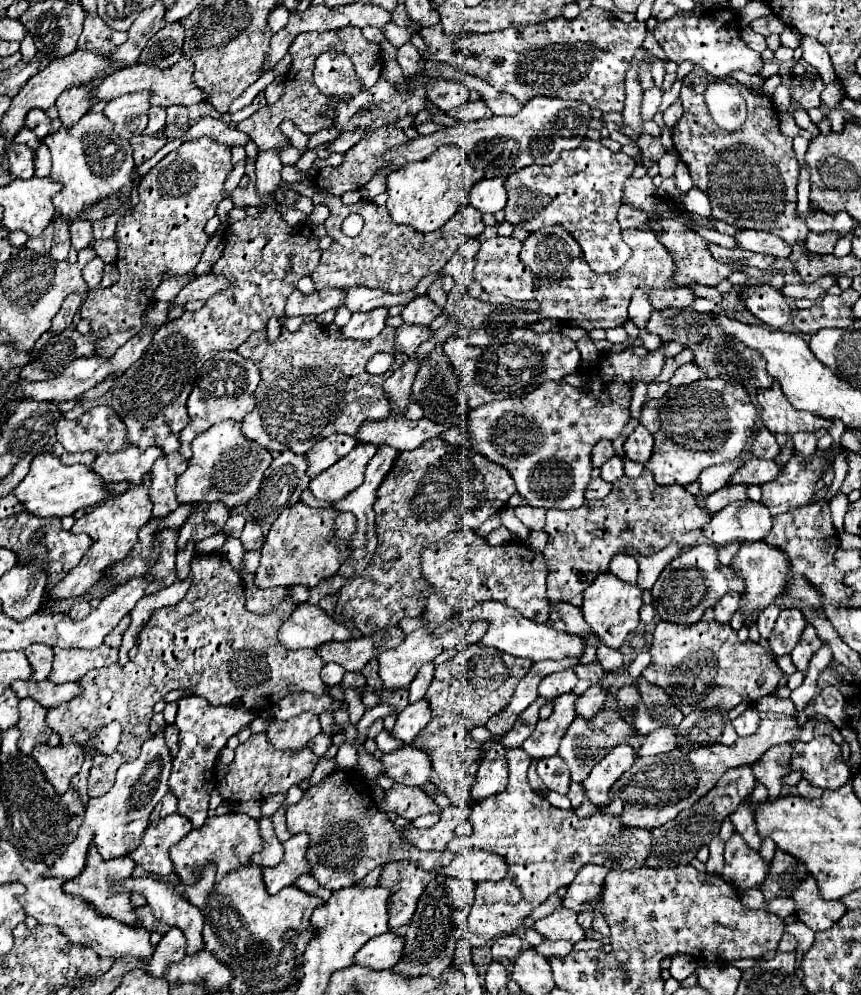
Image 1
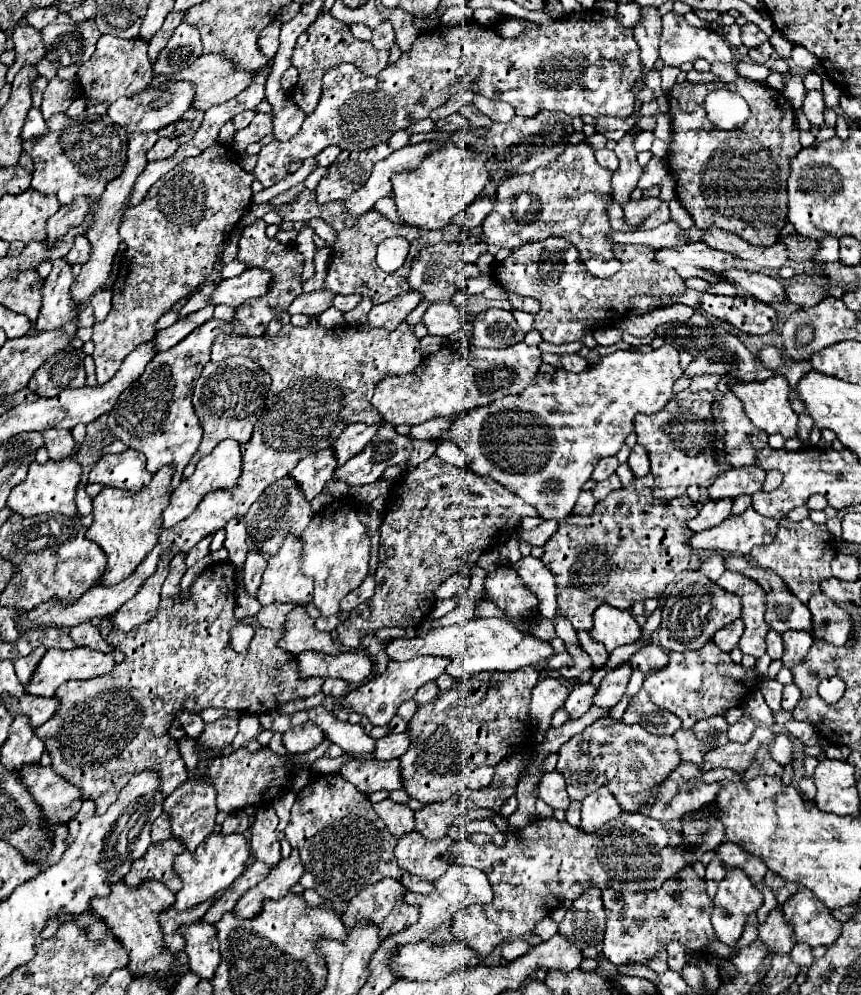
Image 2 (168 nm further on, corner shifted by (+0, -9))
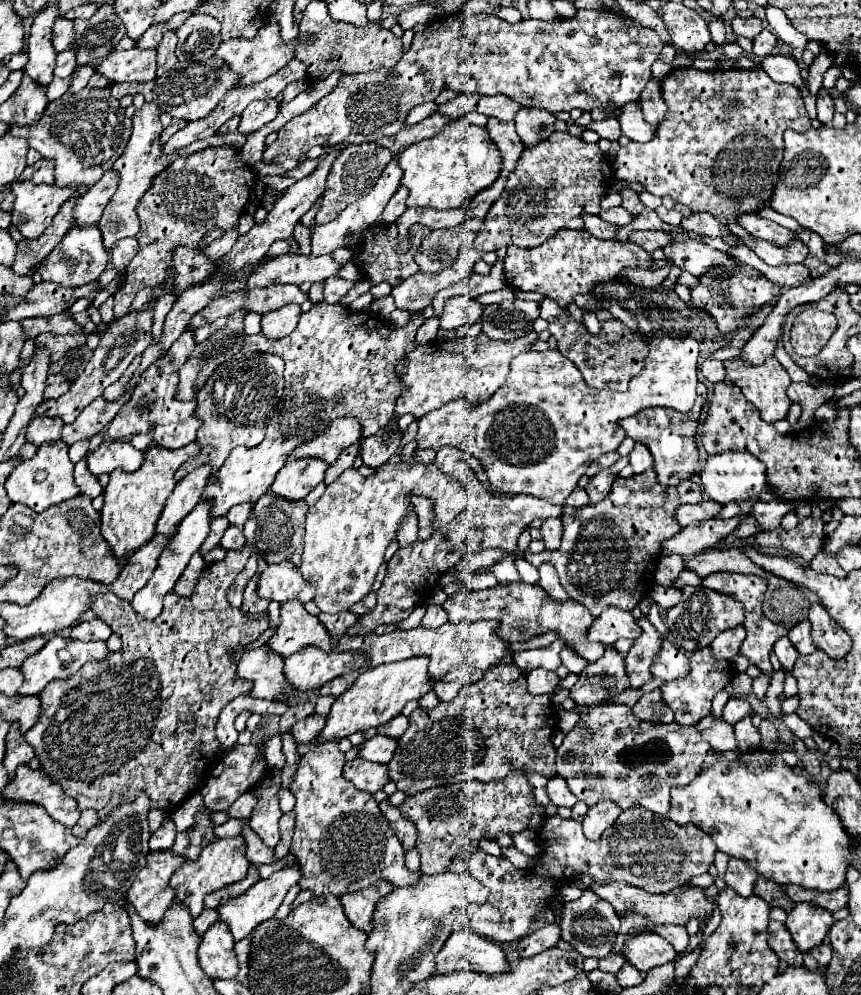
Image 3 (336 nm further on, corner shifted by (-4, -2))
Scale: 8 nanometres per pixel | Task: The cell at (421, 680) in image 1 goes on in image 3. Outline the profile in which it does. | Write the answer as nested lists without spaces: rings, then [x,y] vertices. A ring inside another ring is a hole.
[[[455,680],[455,682],[439,682],[433,690],[437,692],[437,696],[441,698],[441,702],[451,702],[457,694],[459,694],[459,690],[465,686],[465,682],[463,680]]]

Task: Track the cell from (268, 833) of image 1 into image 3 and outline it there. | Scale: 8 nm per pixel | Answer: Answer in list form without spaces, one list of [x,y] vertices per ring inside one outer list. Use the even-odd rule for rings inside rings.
[[[269,768],[261,782],[253,788],[257,806],[253,808],[249,826],[269,848],[275,848],[279,842],[279,818],[283,816],[279,808],[279,790],[281,778],[277,768]]]

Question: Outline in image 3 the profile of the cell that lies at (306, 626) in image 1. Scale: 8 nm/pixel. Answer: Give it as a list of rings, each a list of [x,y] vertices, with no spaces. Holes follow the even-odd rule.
[[[289,600],[281,604],[281,624],[269,646],[281,654],[289,656],[305,646],[319,646],[323,652],[331,650],[331,636],[317,616],[311,616],[301,602]]]

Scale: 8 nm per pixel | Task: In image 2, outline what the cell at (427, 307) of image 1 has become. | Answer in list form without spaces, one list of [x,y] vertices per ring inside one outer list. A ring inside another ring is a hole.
[[[453,303],[429,305],[427,311],[423,313],[421,323],[427,327],[429,335],[439,335],[439,337],[449,337],[463,325],[459,309]]]

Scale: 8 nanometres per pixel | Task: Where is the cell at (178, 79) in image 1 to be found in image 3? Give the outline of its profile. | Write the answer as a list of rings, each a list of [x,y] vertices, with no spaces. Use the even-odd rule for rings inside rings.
[[[271,16],[271,18],[265,22],[265,26],[259,28],[259,32],[255,34],[255,38],[251,38],[251,40],[247,40],[247,38],[233,38],[233,40],[227,40],[227,42],[223,42],[223,44],[217,48],[215,56],[217,56],[217,58],[223,58],[225,64],[227,64],[231,70],[243,74],[243,80],[241,80],[239,86],[251,86],[251,84],[263,82],[263,80],[269,78],[271,74],[275,74],[275,72],[279,72],[283,66],[287,66],[287,64],[295,58],[297,40],[299,40],[299,38],[295,38],[295,40],[291,40],[291,42],[283,42],[281,32],[279,32],[279,22]]]

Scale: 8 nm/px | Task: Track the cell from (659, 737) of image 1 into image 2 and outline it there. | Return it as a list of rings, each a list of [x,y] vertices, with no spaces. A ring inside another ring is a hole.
[[[677,729],[675,731],[675,741],[677,741],[677,751],[679,751],[679,755],[681,755],[681,759],[683,761],[691,761],[691,763],[697,763],[697,761],[701,761],[701,757],[709,751],[709,749],[705,749],[705,745],[701,745],[699,741],[697,741],[697,737],[693,735],[693,731],[687,731],[687,729]]]

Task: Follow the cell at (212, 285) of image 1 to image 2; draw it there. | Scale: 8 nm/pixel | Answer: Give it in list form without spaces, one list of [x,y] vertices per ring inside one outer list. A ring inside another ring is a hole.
[[[245,269],[239,277],[223,279],[211,293],[209,305],[225,303],[237,307],[251,297],[261,297],[265,289],[269,289],[269,273],[261,269]]]

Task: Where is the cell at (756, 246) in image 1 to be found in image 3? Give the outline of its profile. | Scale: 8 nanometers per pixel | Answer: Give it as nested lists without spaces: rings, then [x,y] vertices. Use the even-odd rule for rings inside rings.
[[[697,212],[697,214],[691,214],[691,216],[685,216],[681,220],[681,226],[683,230],[687,232],[693,232],[693,234],[705,234],[705,236],[725,236],[721,234],[721,224],[707,212]]]

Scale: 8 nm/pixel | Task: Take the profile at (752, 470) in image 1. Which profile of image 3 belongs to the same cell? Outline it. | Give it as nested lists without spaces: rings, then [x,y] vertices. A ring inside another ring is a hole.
[[[727,450],[723,454],[711,454],[707,456],[705,466],[701,470],[701,486],[703,486],[703,492],[719,504],[755,500],[761,494],[761,490],[767,486],[765,466],[761,466],[761,460],[753,458],[753,454],[741,452],[741,450]]]

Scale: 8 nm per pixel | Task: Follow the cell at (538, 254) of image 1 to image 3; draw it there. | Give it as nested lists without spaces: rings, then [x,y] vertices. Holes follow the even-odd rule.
[[[563,228],[537,248],[509,246],[503,266],[509,286],[541,292],[553,298],[561,308],[567,308],[575,294],[591,294],[597,282],[617,278],[625,266],[651,268],[651,254],[633,242],[599,240],[585,230]]]

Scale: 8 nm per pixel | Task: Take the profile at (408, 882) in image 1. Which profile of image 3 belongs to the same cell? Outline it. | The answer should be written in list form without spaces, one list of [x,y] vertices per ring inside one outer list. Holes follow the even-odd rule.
[[[377,882],[365,890],[357,890],[357,892],[349,892],[343,894],[339,900],[343,904],[345,916],[353,922],[353,926],[365,930],[367,934],[373,930],[371,926],[371,916],[375,910],[375,904],[381,896],[389,894],[393,890],[393,884],[389,882]]]

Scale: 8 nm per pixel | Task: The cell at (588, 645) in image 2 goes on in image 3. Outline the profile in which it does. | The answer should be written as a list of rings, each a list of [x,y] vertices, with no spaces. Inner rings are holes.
[[[509,582],[509,584],[497,584],[493,588],[485,590],[471,590],[469,586],[463,586],[457,594],[447,596],[443,604],[449,622],[461,622],[461,620],[497,620],[499,626],[495,634],[513,644],[513,642],[527,642],[535,636],[557,632],[559,640],[563,640],[569,648],[575,650],[577,656],[585,658],[587,662],[597,662],[601,654],[605,652],[603,644],[595,644],[587,640],[587,630],[593,624],[593,616],[585,606],[581,606],[575,600],[557,602],[545,590],[541,590],[539,584],[527,584],[527,582]]]

